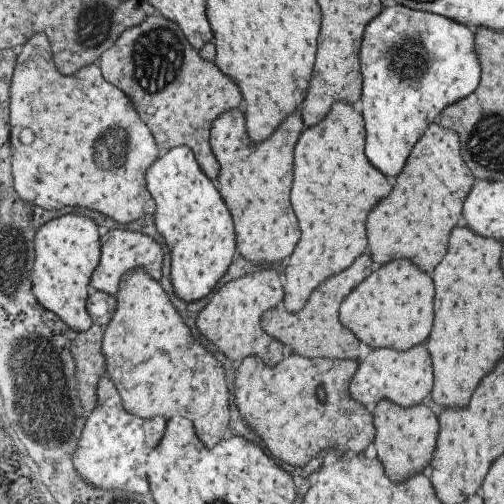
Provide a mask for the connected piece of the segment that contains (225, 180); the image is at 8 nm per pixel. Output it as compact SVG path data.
M239 110L219 114L209 128L210 149L219 162L217 190L233 218L235 250L249 262L279 262L289 256L299 238L297 220L291 212L287 194L291 186L291 150L301 130L301 118L289 114L265 142L251 144Z

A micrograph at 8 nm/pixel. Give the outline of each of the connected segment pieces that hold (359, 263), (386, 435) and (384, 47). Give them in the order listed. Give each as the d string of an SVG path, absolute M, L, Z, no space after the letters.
M365 250L361 256L357 256L353 260L353 264L347 270L343 270L343 272L327 278L327 280L323 280L309 294L307 302L303 304L303 308L297 314L273 314L277 310L270 308L261 316L260 325L263 332L267 336L277 338L283 344L289 344L295 354L301 354L301 356L307 356L307 358L315 358L315 356L317 358L321 358L321 356L325 356L325 358L355 358L357 356L355 348L357 348L359 342L357 342L357 338L347 328L343 328L339 324L337 308L339 308L343 296L357 282L361 282L369 274L369 264L371 264L371 258L369 258L369 254Z
M379 400L372 414L373 426L375 426L375 452L377 460L381 460L385 476L393 482L401 482L417 472L421 472L429 460L435 446L435 434L437 434L437 420L435 414L423 406L410 406L401 408L389 400Z
M397 4L397 6L382 7L381 12L365 26L361 39L361 50L359 50L358 56L360 72L361 76L363 76L361 81L361 98L359 98L358 104L361 108L363 124L365 124L365 158L367 158L379 172L389 174L389 176L395 176L395 174L399 172L399 168L403 166L403 162L405 162L411 146L413 146L413 144L417 142L417 138L425 132L427 124L437 122L435 118L438 118L441 108L443 108L445 104L451 106L453 100L459 100L459 98L463 98L463 96L467 96L469 92L475 90L475 86L477 86L477 82L479 82L480 66L477 56L475 56L474 34L472 30L467 30L465 26L461 26L461 24L457 24L457 22L453 22L453 20L447 20L447 18L443 18L443 16L417 9L410 9L409 7Z

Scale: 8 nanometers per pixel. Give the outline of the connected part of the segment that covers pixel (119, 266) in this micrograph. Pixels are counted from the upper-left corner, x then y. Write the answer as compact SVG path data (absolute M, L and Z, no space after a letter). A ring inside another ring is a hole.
M108 230L103 236L100 236L99 248L99 264L93 270L89 281L89 284L99 292L114 296L121 276L133 268L142 268L153 280L158 281L161 278L163 250L157 241L145 234L129 230Z

